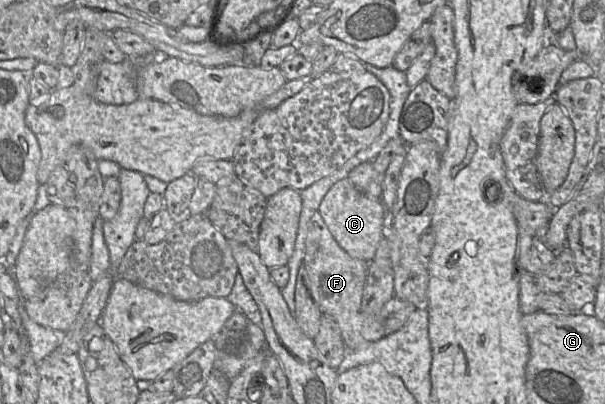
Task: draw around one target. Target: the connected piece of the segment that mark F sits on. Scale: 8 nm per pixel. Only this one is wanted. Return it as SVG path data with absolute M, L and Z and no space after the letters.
M318 211L308 223L303 266L310 295L322 314L329 315L339 325L347 351L359 349L397 331L416 309L412 303L394 296L377 313L365 314L361 310L361 302L368 262L351 257L339 246Z

